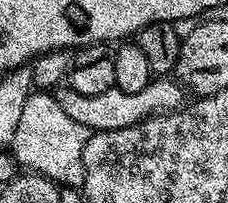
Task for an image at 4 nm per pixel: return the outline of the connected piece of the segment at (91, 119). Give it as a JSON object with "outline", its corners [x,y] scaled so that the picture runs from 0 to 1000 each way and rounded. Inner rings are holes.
{"outline":[[[711,369],[662,389],[632,448],[566,458],[522,438],[456,448],[456,468],[351,468],[351,448],[316,448],[303,429],[250,443],[246,473],[263,527],[329,606],[355,606],[399,645],[526,645],[526,626],[579,626],[605,596],[680,576],[689,557],[746,557],[794,537],[807,512],[807,438],[776,394]]]}

